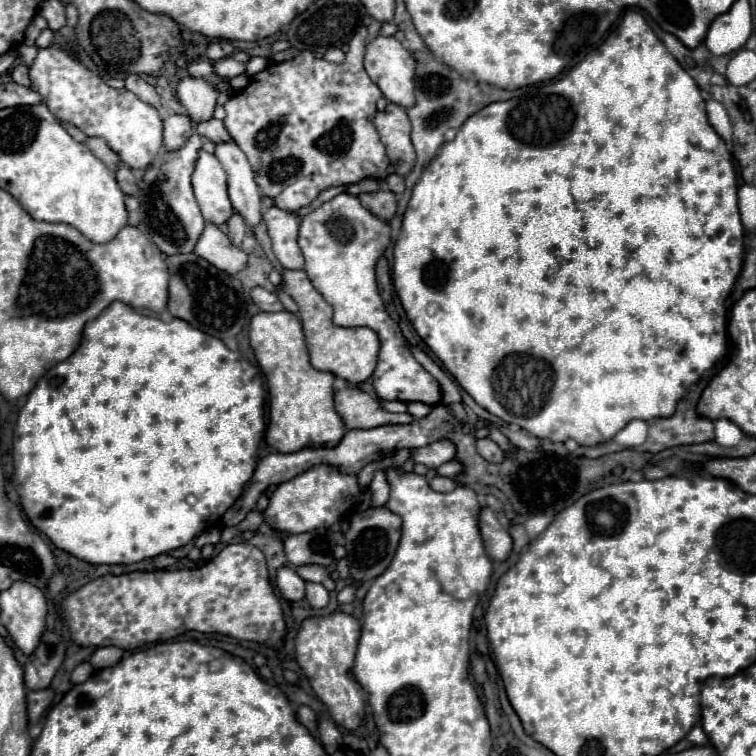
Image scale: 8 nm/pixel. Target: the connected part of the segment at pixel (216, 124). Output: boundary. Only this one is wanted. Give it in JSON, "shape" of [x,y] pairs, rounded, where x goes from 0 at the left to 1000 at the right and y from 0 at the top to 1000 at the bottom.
{"shape":[[[278,157],[278,160],[272,160],[272,163],[265,163],[265,165],[262,165],[262,173],[265,173],[275,187],[280,187],[283,192],[288,192],[288,189],[304,189],[304,187],[307,187],[307,181],[304,181],[304,176],[299,173],[296,163],[288,160],[288,157]]]}

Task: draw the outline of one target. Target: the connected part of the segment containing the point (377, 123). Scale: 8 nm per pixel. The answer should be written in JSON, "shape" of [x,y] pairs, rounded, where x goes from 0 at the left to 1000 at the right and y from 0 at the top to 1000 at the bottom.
{"shape":[[[513,136],[508,147],[497,147],[492,163],[511,194],[516,216],[524,221],[524,229],[532,234],[542,229],[550,202],[542,187],[542,157],[537,152],[537,144],[524,136]]]}

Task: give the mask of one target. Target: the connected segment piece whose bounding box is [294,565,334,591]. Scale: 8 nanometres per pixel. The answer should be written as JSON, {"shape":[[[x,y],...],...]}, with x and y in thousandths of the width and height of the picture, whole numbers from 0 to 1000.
{"shape":[[[405,747],[405,750],[389,750],[389,755],[392,755],[402,769],[426,771],[434,782],[442,779],[442,769],[434,763],[431,750],[423,750],[423,747]]]}

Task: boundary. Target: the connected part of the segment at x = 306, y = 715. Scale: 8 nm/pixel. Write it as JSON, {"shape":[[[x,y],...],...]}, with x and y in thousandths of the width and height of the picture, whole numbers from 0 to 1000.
{"shape":[[[405,933],[394,935],[392,948],[394,948],[394,954],[397,954],[397,956],[410,967],[410,970],[418,967],[418,943],[415,943],[410,935],[405,935]]]}

